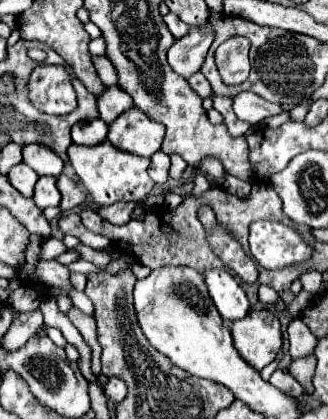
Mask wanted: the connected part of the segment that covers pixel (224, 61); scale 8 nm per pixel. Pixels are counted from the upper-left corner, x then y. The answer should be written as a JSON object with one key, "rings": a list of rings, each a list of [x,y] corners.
{"rings":[[[243,36],[225,40],[215,52],[217,68],[225,84],[241,84],[251,70],[249,60],[250,41]]]}

